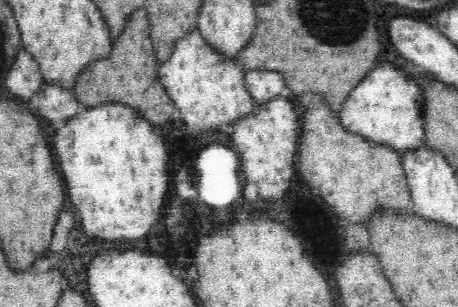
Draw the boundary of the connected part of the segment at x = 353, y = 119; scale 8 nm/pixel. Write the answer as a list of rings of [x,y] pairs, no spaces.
[[[385,62],[367,73],[364,79],[360,80],[355,88],[349,93],[346,101],[342,104],[340,110],[341,127],[347,132],[353,132],[355,135],[361,135],[363,139],[371,143],[384,144],[385,147],[393,149],[397,155],[403,156],[407,151],[416,151],[417,144],[423,144],[424,138],[424,120],[423,120],[423,91],[417,87],[415,81],[409,78],[401,68],[393,66],[391,62]]]

